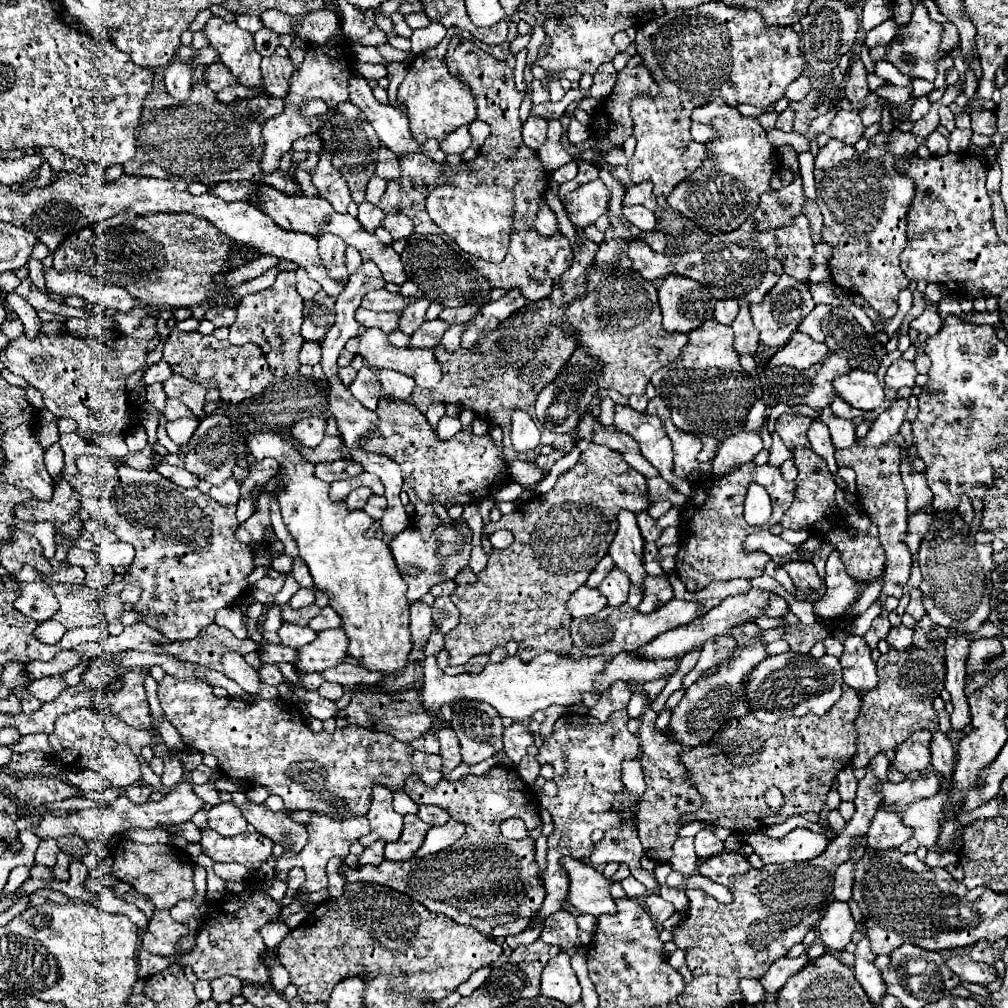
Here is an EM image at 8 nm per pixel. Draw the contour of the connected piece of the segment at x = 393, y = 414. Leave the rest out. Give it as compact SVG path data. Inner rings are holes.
M382 399L376 413L380 425L372 429L372 435L364 439L362 447L366 447L366 451L380 451L382 455L388 455L400 463L404 477L402 489L416 505L412 527L420 529L426 539L432 535L436 525L440 525L438 515L432 509L434 499L438 499L438 503L442 503L446 509L456 503L478 503L493 498L507 484L507 465L498 457L498 445L488 433L474 435L472 431L458 431L448 441L436 441L434 429L412 403Z

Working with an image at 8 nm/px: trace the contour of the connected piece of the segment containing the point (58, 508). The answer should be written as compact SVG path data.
M62 477L54 479L54 495L50 501L26 499L14 509L16 517L22 521L54 521L56 531L68 537L64 547L56 549L58 561L66 559L66 551L80 537L82 521L78 517L78 511L80 511L80 495Z

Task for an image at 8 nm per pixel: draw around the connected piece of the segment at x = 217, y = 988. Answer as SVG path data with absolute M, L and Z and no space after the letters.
M232 975L218 977L218 979L210 981L210 985L212 985L212 999L214 999L216 1003L230 1001L232 997L240 995L240 989L242 989L240 979L236 979L236 977L232 977Z

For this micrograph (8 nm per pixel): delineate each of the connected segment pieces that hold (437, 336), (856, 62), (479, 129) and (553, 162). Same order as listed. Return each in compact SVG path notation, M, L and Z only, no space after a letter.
M434 319L434 321L426 321L420 331L416 331L410 339L410 347L418 347L418 349L432 349L436 343L440 343L442 335L446 333L450 325L446 321Z
M854 57L854 59L852 59L852 65L850 65L850 71L848 71L846 87L844 87L846 99L848 99L850 103L854 103L854 107L856 107L858 103L862 103L862 101L866 99L866 95L870 93L870 91L868 91L868 83L866 83L866 75L868 75L868 71L866 71L862 59L860 59L860 57Z
M474 121L474 123L470 123L468 125L468 129L470 129L470 135L472 135L472 149L480 149L482 147L482 143L488 139L488 135L490 135L490 127L486 125L486 123L482 123L482 121Z
M550 119L548 121L548 139L546 143L538 149L538 157L544 163L546 171L552 173L558 167L562 167L564 163L572 161L572 155L568 155L562 147L560 147L560 135L562 135L562 125L558 119Z

